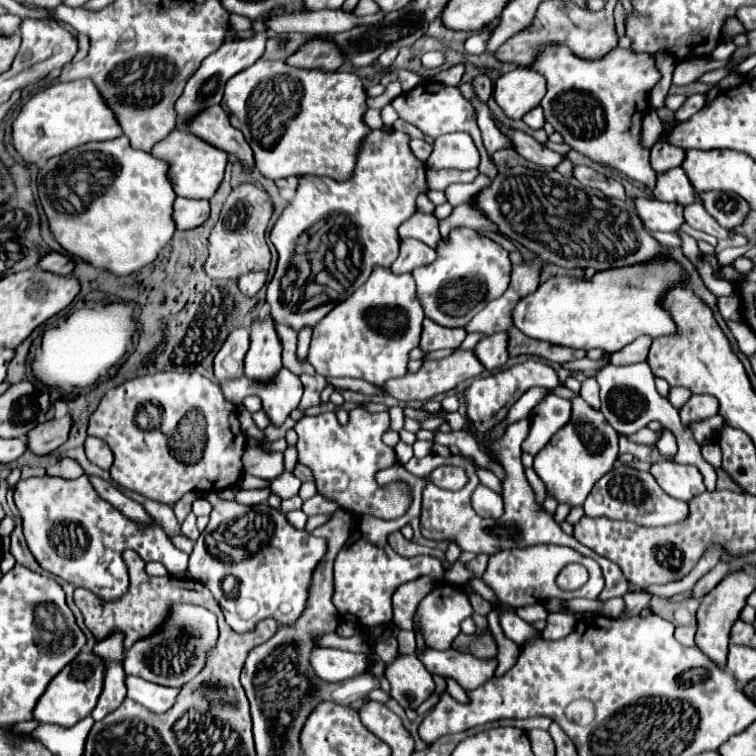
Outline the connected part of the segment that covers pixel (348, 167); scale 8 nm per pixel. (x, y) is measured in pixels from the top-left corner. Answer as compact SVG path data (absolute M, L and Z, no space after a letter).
M258 60L232 76L222 104L238 118L238 128L250 144L256 168L266 178L288 178L302 174L332 176L346 180L356 166L356 152L370 132L362 116L366 112L366 90L352 72L320 72L288 68L284 62Z

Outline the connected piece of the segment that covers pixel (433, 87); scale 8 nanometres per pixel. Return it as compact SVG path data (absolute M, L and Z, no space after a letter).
M424 80L420 86L416 86L414 90L410 90L408 94L400 94L398 98L392 100L392 106L394 110L398 112L398 116L404 120L404 122L410 122L414 126L418 126L426 136L430 138L438 138L442 134L448 134L448 132L466 132L472 136L478 152L480 152L480 166L478 166L478 172L480 174L486 174L490 180L498 174L496 172L496 166L490 162L484 146L482 146L482 140L480 140L480 128L476 124L476 108L472 104L472 100L464 98L460 88L458 86L446 86L446 84L440 84L440 82L432 82L432 80Z

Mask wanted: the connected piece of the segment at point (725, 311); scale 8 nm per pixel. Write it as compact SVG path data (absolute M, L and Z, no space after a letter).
M732 296L732 298L718 298L718 308L720 308L720 314L726 322L740 322L742 316L740 316L740 298L738 296Z

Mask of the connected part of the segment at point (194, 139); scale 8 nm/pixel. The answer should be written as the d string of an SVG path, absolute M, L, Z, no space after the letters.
M172 130L168 138L160 140L152 148L152 156L158 160L164 160L170 166L168 176L176 196L192 198L192 200L210 200L214 196L216 188L222 182L226 158L228 158L226 152L220 152L218 148L200 140L198 136L192 136L190 132L180 132L180 130Z

